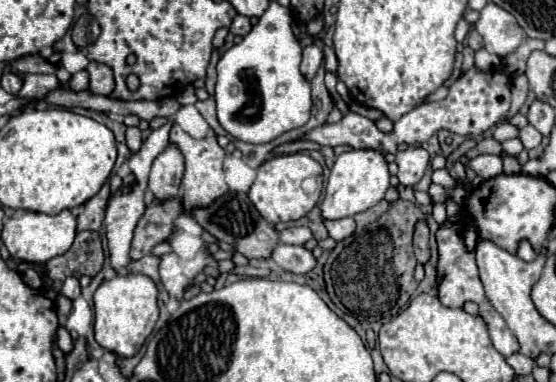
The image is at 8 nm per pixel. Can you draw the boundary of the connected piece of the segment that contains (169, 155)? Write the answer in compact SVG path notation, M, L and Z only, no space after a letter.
M170 144L162 154L158 154L156 162L152 164L148 190L160 202L176 198L182 174L184 174L184 156L180 154L180 150L176 150L176 146Z

